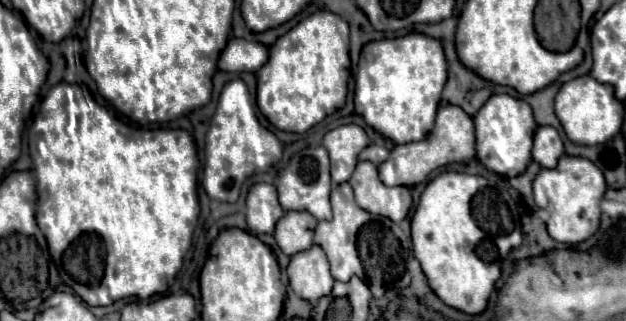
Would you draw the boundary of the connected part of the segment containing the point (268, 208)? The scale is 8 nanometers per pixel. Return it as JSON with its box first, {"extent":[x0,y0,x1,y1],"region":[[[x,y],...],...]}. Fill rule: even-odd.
{"extent":[247,184,283,234],"region":[[[257,184],[247,196],[247,226],[255,234],[273,234],[277,220],[283,216],[277,190],[271,184]]]}

